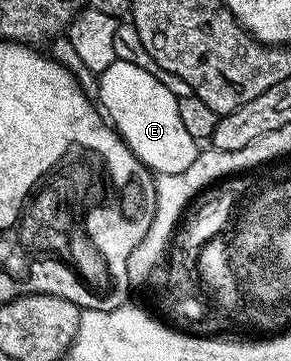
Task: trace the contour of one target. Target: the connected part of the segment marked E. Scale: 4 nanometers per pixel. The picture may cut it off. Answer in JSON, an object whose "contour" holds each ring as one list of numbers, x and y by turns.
{"contour":[[116,60,111,63,111,67,96,74,95,81,97,81,95,101,100,112,125,141,126,147,145,164,146,169,166,177,167,175,179,175,179,171,187,171,187,167,195,163,199,152,199,142,183,128,183,122,179,120,179,99,171,95,167,87,163,87,163,83,157,78,153,69,144,69,135,63]]}

